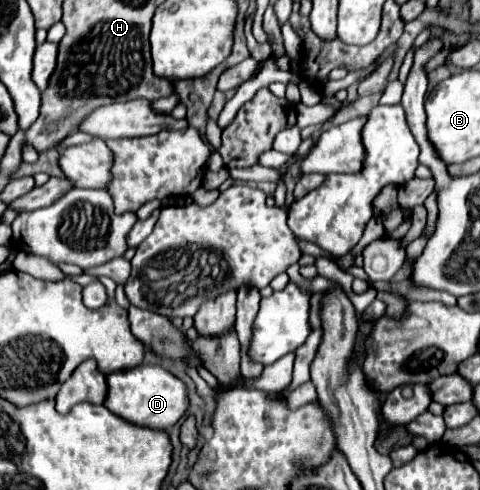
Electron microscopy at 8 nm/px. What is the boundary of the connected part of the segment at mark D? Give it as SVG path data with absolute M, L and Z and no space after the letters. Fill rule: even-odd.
M140 364L130 370L118 370L108 376L108 398L106 408L112 410L116 416L134 422L138 426L168 430L174 426L188 410L188 388L182 380L174 374L164 370L158 364Z

